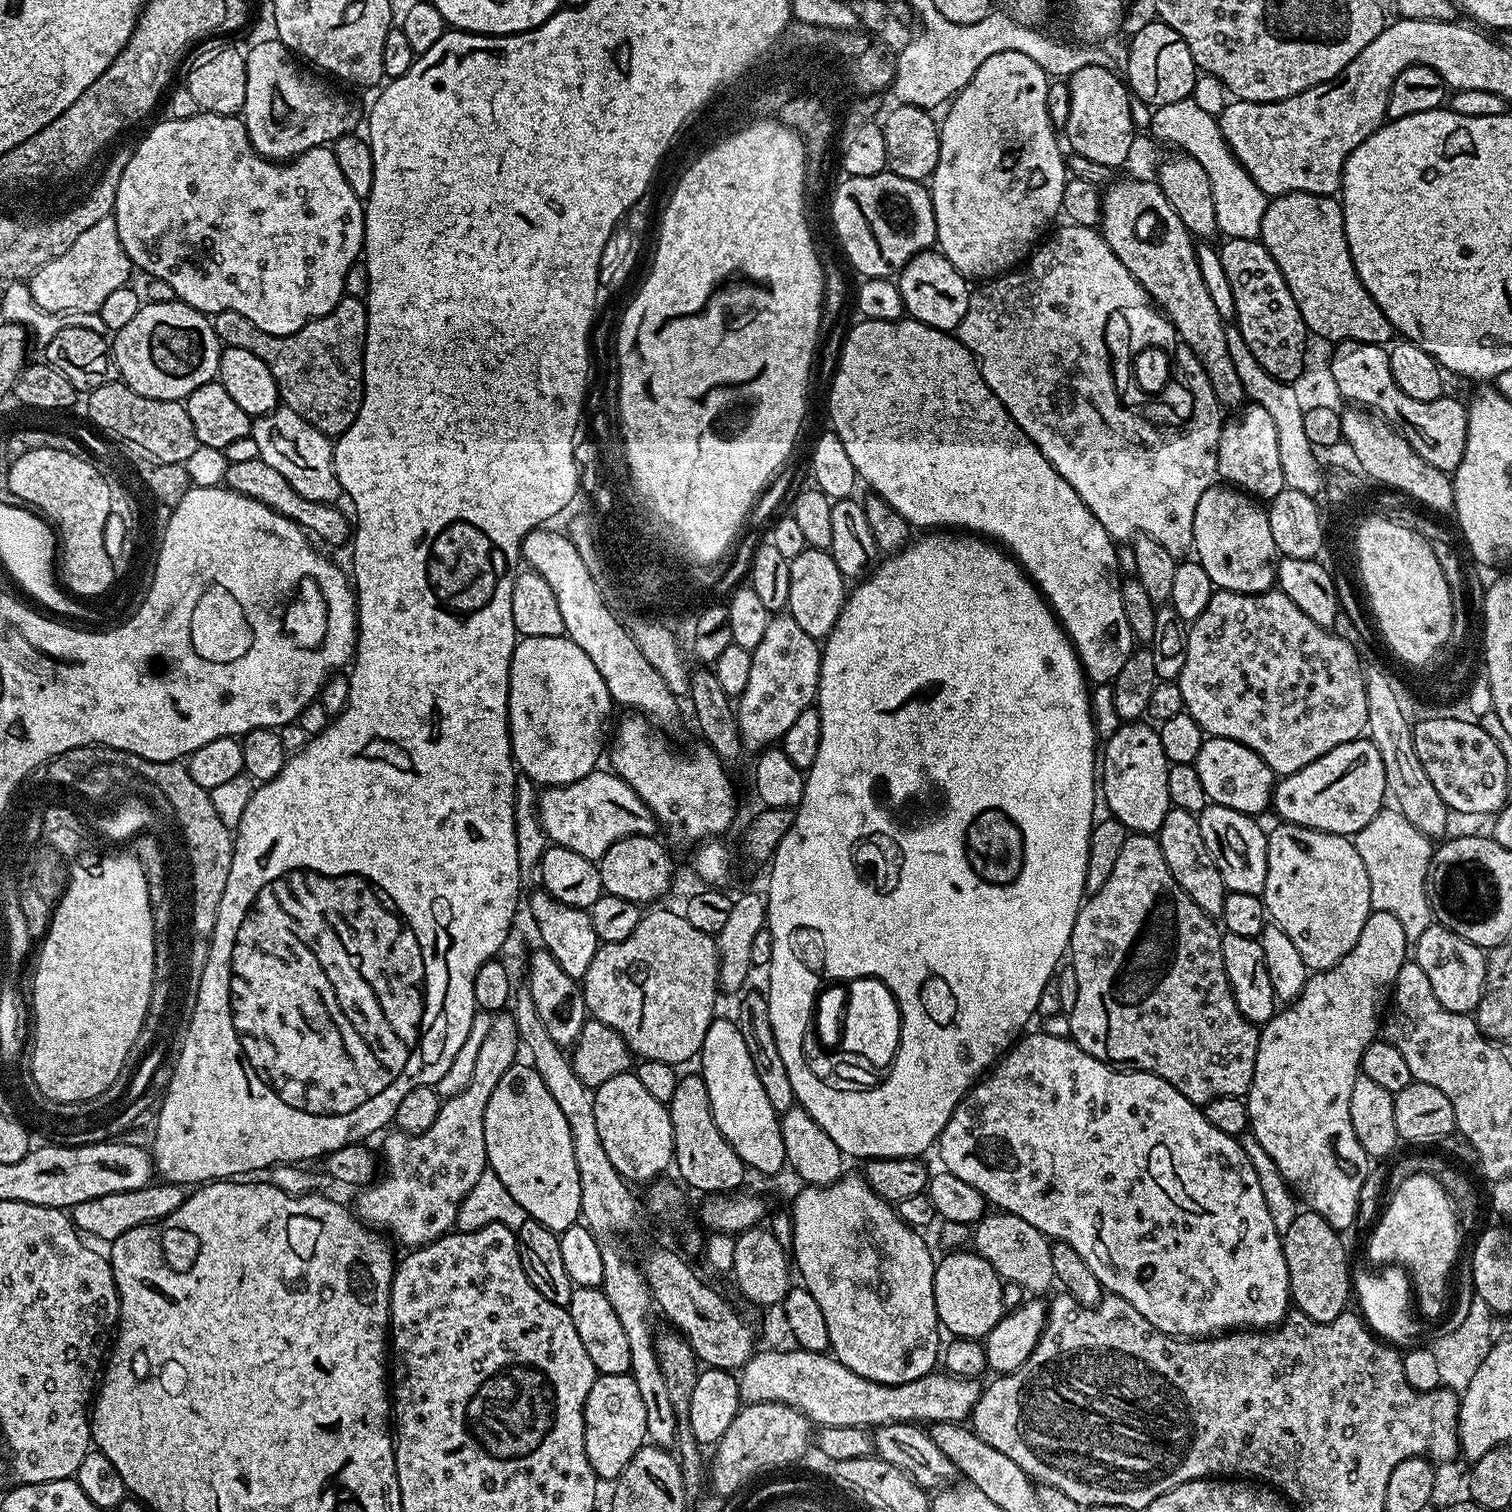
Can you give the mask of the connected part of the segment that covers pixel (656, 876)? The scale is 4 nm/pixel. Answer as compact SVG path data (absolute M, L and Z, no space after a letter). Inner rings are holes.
M655 835L627 836L616 840L614 846L602 854L598 863L607 895L641 906L652 906L663 901L660 899L672 888L672 858L656 839Z

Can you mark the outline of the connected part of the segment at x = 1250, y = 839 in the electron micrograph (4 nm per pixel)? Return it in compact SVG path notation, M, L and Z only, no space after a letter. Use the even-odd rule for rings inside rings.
M1209 803L1198 815L1199 830L1208 853L1214 858L1227 891L1261 895L1268 869L1268 839L1257 819L1221 804Z

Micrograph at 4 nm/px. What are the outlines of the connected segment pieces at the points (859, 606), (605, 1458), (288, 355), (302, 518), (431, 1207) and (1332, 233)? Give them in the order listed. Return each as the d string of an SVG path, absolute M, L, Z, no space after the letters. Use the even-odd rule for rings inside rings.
M936 530L936 531L933 531L933 532L932 532L932 533L931 533L931 534L924 534L924 537L922 537L922 538L921 538L921 540L916 540L916 539L913 539L913 540L912 540L912 541L911 541L911 543L909 543L909 545L908 545L908 547L906 547L906 548L901 548L901 549L900 549L900 551L899 551L899 552L897 552L897 553L895 553L895 554L892 554L892 555L889 555L889 556L888 556L888 557L887 557L887 558L884 558L884 561L882 561L882 560L883 560L883 559L881 559L881 560L880 560L880 561L879 561L879 564L880 564L880 563L881 563L881 564L880 564L880 568L879 568L879 564L878 564L878 566L876 566L876 567L873 567L873 568L872 568L872 569L871 569L871 571L869 571L869 572L868 572L868 573L867 573L867 575L865 575L865 576L864 576L864 577L863 577L863 579L861 579L861 580L860 580L860 581L859 581L859 583L857 583L857 584L860 584L860 583L861 583L861 584L860 584L860 585L858 585L858 586L857 586L857 588L856 588L856 589L854 589L854 590L853 590L853 592L852 592L852 589L851 589L851 591L849 591L849 592L848 592L848 593L847 593L847 596L846 596L846 599L845 599L845 601L844 601L844 609L843 609L843 610L842 610L842 614L838 614L838 622L837 622L837 623L836 623L836 625L835 625L835 626L834 626L834 630L833 630L833 631L832 631L832 633L830 633L830 635L828 635L828 636L827 636L827 638L826 638L826 639L825 639L825 640L824 640L824 641L823 641L823 644L822 644L822 651L821 651L821 654L820 654L820 685L819 685L819 686L818 686L818 690L817 690L817 691L816 691L816 698L815 698L815 701L814 701L814 704L815 704L815 707L817 707L817 708L819 708L819 709L820 709L820 717L821 717L821 718L822 718L822 746L821 746L821 747L820 747L820 749L819 749L819 750L818 750L818 758L814 758L814 766L810 766L810 767L809 767L809 768L807 768L807 769L806 769L806 775L805 775L805 778L804 778L804 797L803 797L803 798L801 798L801 799L800 799L800 803L799 803L799 805L798 805L798 807L797 807L797 808L796 808L796 809L795 809L795 814L796 814L796 821L794 821L794 823L792 823L792 827L791 827L791 828L788 828L788 829L787 829L787 830L786 830L786 834L785 834L785 835L784 835L784 837L783 837L783 838L782 838L782 842L778 842L778 846L777 846L777 847L776 847L776 853L774 853L774 854L773 854L773 856L772 856L772 859L771 859L771 861L770 861L770 867L769 867L769 868L768 868L768 869L767 869L767 871L768 871L768 870L769 870L769 872L768 872L768 892L767 892L767 891L766 891L766 899L767 899L767 901L768 901L768 918L767 918L767 921L766 921L766 926L767 926L767 927L768 927L768 928L769 928L769 930L771 930L771 932L772 932L772 941L773 941L773 942L774 942L774 950L773 950L773 951L772 951L772 960L771 960L771 962L770 962L770 963L768 963L768 965L767 965L767 966L766 966L766 972L768 972L768 989L766 989L766 995L767 995L767 997L768 997L768 1009L769 1009L769 1010L770 1010L770 1026L771 1026L771 1027L772 1027L772 1029L773 1029L773 1030L774 1030L774 1042L775 1042L775 1043L776 1043L776 1044L777 1044L777 1045L778 1045L778 1054L779 1054L779 1056L780 1056L780 1057L782 1057L782 1063L784 1063L784 1064L785 1064L785 1065L786 1065L786 1074L787 1074L787 1075L788 1075L788 1077L790 1077L790 1086L794 1086L794 1094L795 1094L795 1095L796 1095L796 1104L797 1104L797 1105L799 1105L799 1107L801 1107L801 1108L804 1108L804 1109L805 1109L805 1110L806 1110L806 1114L810 1114L810 1118L814 1118L814 1122L818 1122L818 1126L822 1126L822 1130L826 1130L826 1134L830 1134L830 1138L834 1138L834 1146L838 1146L838 1147L839 1147L839 1148L841 1148L841 1150L842 1150L842 1151L843 1151L843 1152L844 1152L844 1155L845 1155L845 1157L848 1157L848 1158L852 1158L852 1156L864 1156L864 1157L863 1157L863 1158L871 1158L871 1159L874 1159L874 1160L877 1160L877 1159L878 1159L878 1158L902 1158L902 1157L903 1157L903 1156L915 1156L915 1157L917 1157L917 1158L920 1158L920 1157L923 1157L923 1156L924 1156L924 1155L925 1155L925 1154L924 1154L924 1153L923 1153L923 1152L924 1152L924 1151L926 1151L926 1150L927 1150L927 1148L928 1148L928 1147L930 1147L930 1146L931 1146L931 1144L932 1144L932 1147L933 1147L933 1145L935 1145L935 1144L936 1144L936 1143L937 1143L937 1141L939 1141L939 1139L940 1139L940 1135L941 1135L941 1134L942 1134L942 1130L943 1130L943 1129L944 1129L944 1127L945 1127L945 1126L946 1126L946 1122L950 1122L950 1114L951 1114L951 1113L952 1113L952 1111L954 1111L954 1110L955 1110L955 1108L956 1108L956 1107L957 1107L957 1106L958 1106L958 1102L959 1102L959 1101L960 1101L960 1099L961 1099L961 1098L962 1098L962 1097L963 1097L963 1096L964 1096L964 1095L965 1095L965 1094L967 1094L967 1092L968 1092L968 1090L969 1090L969 1088L971 1088L971 1087L972 1087L972 1085L973 1085L973 1084L975 1084L975 1083L977 1083L977 1081L979 1081L979 1080L980 1080L980 1079L981 1079L981 1077L983 1077L983 1076L984 1076L984 1075L985 1075L985 1073L987 1073L987 1072L988 1072L988 1071L989 1071L989 1069L991 1069L991 1068L992 1068L992 1067L993 1067L993 1065L995 1065L995 1064L996 1064L996 1063L997 1063L997 1061L999 1061L999 1059L1000 1059L1000 1057L1001 1057L1001 1055L1002 1055L1002 1053L1003 1053L1003 1052L1004 1052L1004 1051L1005 1051L1005 1050L1007 1050L1007 1049L1009 1049L1009 1048L1011 1048L1011 1047L1012 1047L1012 1045L1013 1045L1013 1044L1015 1044L1015 1043L1016 1043L1016 1041L1017 1041L1017 1039L1018 1039L1018 1037L1019 1037L1019 1036L1020 1036L1020 1035L1021 1035L1021 1033L1023 1033L1023 1032L1024 1032L1024 1031L1025 1031L1025 1029L1024 1029L1024 1030L1023 1030L1023 1028L1024 1028L1024 1027L1026 1027L1026 1026L1027 1026L1027 1024L1028 1024L1028 1019L1030 1019L1030 1018L1031 1018L1031 1016L1033 1016L1033 1017L1035 1017L1035 1016L1036 1016L1036 1015L1037 1015L1037 1011L1036 1011L1036 1007L1037 1007L1037 1006L1038 1006L1038 998L1042 998L1042 990L1043 990L1043 989L1044 989L1044 987L1046 987L1046 986L1047 986L1047 984L1050 984L1050 983L1053 983L1053 980L1054 980L1054 977L1055 977L1055 976L1056 976L1056 975L1057 975L1057 972L1058 972L1058 969L1059 969L1059 968L1060 968L1060 967L1061 967L1061 964L1062 964L1062 961L1060 961L1060 959L1062 959L1062 958L1063 958L1063 956L1064 956L1064 959L1065 959L1065 956L1066 956L1066 953L1067 953L1067 952L1068 952L1068 943L1069 943L1069 942L1070 942L1070 934L1071 934L1071 933L1072 933L1072 931L1073 931L1073 930L1074 930L1074 922L1075 922L1075 921L1076 921L1076 915L1077 915L1077 914L1078 914L1078 910L1079 910L1079 909L1080 909L1080 906L1081 906L1081 903L1082 903L1082 901L1083 901L1083 900L1084 900L1084 899L1085 899L1085 896L1086 896L1086 893L1085 893L1085 891L1084 891L1084 883L1085 883L1085 882L1086 882L1086 862L1087 862L1087 861L1088 861L1088 839L1089 839L1089 838L1090 838L1090 834L1091 834L1091 833L1092 833L1092 825L1093 825L1093 823L1094 823L1094 817L1095 817L1095 816L1096 816L1096 815L1097 815L1097 813L1096 813L1096 814L1095 814L1095 812L1096 812L1096 800L1097 800L1097 804L1098 804L1098 737L1097 737L1097 734L1096 734L1096 725L1095 725L1095 724L1094 724L1094 723L1093 723L1093 712L1092 712L1092 701L1091 701L1091 699L1090 699L1090 684L1089 684L1089 681L1088 681L1088 680L1087 680L1087 679L1086 679L1086 677L1085 677L1085 674L1084 674L1084 669L1083 669L1083 668L1081 668L1081 667L1080 667L1080 657L1079 657L1079 656L1077 656L1077 655L1076 655L1076 649L1075 649L1075 648L1073 648L1073 647L1072 647L1072 641L1071 641L1071 640L1069 640L1069 638L1068 638L1068 636L1067 636L1067 635L1066 635L1066 633L1064 633L1064 627L1062 627L1062 625L1061 625L1061 624L1060 624L1060 622L1059 622L1059 620L1057 620L1057 619L1056 619L1056 613L1055 613L1055 612L1053 612L1053 611L1052 611L1052 608L1051 608L1051 606L1050 606L1050 605L1049 605L1049 604L1048 604L1048 601L1047 601L1047 600L1045 600L1045 599L1044 599L1044 596L1043 596L1043 595L1042 595L1042 593L1041 593L1041 592L1040 592L1040 589L1039 589L1039 588L1037 588L1037 587L1036 587L1036 585L1035 585L1035 583L1034 583L1034 581L1033 581L1033 579L1032 579L1032 577L1031 577L1031 576L1027 576L1027 575L1026 575L1026 573L1025 573L1025 572L1024 572L1024 569L1023 569L1023 568L1021 568L1021 567L1020 567L1020 564L1019 564L1019 562L1018 562L1018 561L1016 561L1016 559L1014 559L1014 558L1013 558L1013 557L1012 557L1012 556L1011 556L1011 555L1009 555L1009 553L1008 553L1008 552L1007 552L1007 551L1005 551L1005 549L1003 549L1003 548L1001 548L1001 547L999 547L999 546L997 546L997 545L996 545L996 544L995 544L995 543L992 543L992 542L989 542L989 541L988 541L988 540L987 540L987 539L984 539L984 538L981 538L981 537L980 537L980 536L979 536L979 535L976 535L976 534L957 534L957 533L956 533L956 532L955 532L955 531L952 531L952 530ZM860 972L876 972L876 976L884 976L884 980L888 980L888 984L892 984L892 988L893 988L893 990L894 990L894 994L898 994L898 1004L899 1004L899 1005L900 1005L900 1015L901 1015L901 1016L902 1016L902 1017L903 1017L903 1024L902 1024L902 1026L901 1026L901 1036L900 1036L900 1038L901 1038L901 1041L902 1041L902 1046L901 1046L901 1047L900 1047L900 1048L899 1048L899 1049L898 1049L898 1050L897 1050L897 1052L896 1052L896 1056L895 1056L895 1060L893 1060L893 1062L892 1062L892 1067L891 1067L891 1069L890 1069L890 1071L889 1071L889 1074L888 1074L888 1076L887 1076L887 1078L885 1078L885 1080L882 1080L882 1081L879 1081L879 1082L876 1082L876 1083L873 1083L873 1084L872 1084L872 1085L871 1085L871 1086L872 1086L872 1087L873 1087L873 1088L860 1088L860 1089L858 1089L858 1090L857 1090L857 1092L843 1092L843 1090L842 1090L842 1089L840 1089L840 1088L835 1088L835 1086L834 1086L834 1085L832 1085L832 1084L827 1084L827 1082L828 1082L828 1083L832 1083L832 1082L829 1082L829 1081L828 1081L828 1080L827 1080L827 1079L824 1079L824 1080L825 1080L825 1081L824 1081L824 1080L804 1080L804 1043L806 1043L806 1041L807 1041L807 1040L808 1040L808 1039L809 1039L809 1037L808 1037L808 1035L807 1035L807 1034L806 1034L806 1026L807 1026L807 1025L808 1025L808 1024L811 1024L811 1023L812 1023L812 1015L811 1015L811 1014L810 1014L810 1010L809 1010L809 1009L808 1009L808 1004L809 1004L809 1003L810 1003L810 1001L812 1001L812 988L816 988L816 980L820 980L820 976L860 976Z
M631 1374L597 1375L584 1407L584 1437L588 1461L601 1481L615 1481L622 1470L626 1470L630 1458L644 1447L648 1440L646 1405L642 1403L638 1385Z
M351 294L345 295L324 317L314 318L289 336L275 336L266 330L260 330L249 318L234 310L219 312L211 317L214 330L218 334L221 345L238 350L250 350L254 358L262 358L266 366L270 366L270 374L274 374L274 382L278 386L280 404L294 410L310 426L329 438L341 436L358 418L358 410L364 401L364 347L366 346L366 330L368 329L368 305Z
M259 458L251 459L236 460L232 465L224 468L223 483L226 487L246 498L254 498L258 502L262 502L262 506L270 506L270 510L295 520L305 532L311 534L317 541L325 540L328 544L347 545L349 543L354 528L350 523L347 511L344 513L336 504L310 502L310 498L302 498L302 494L298 494L298 490L294 490L294 486L290 486L290 482L286 482L286 478L282 478L282 474L278 474L278 470L274 470L274 466L266 466L266 462Z
M496 1014L492 1016L492 1025L489 1033L486 1034L486 1042L482 1042L482 1047L478 1049L478 1062L474 1062L474 1074L470 1074L470 1082L466 1086L466 1090L462 1090L458 1094L447 1097L441 1103L438 1110L438 1118L434 1118L434 1126L430 1126L430 1130L426 1130L422 1134L406 1134L399 1130L392 1130L387 1133L388 1137L384 1140L384 1156L382 1152L382 1164L388 1169L383 1169L382 1175L375 1182L361 1187L360 1192L356 1196L356 1204L354 1203L354 1211L365 1224L376 1230L383 1230L390 1234L393 1241L401 1240L407 1246L419 1246L421 1244L429 1244L431 1240L437 1240L440 1236L453 1231L456 1215L460 1209L460 1203L466 1198L466 1194L470 1194L470 1190L474 1190L474 1182L478 1182L478 1178L488 1168L488 1155L486 1154L486 1134L484 1133L484 1119L486 1118L486 1102L490 1102L490 1094L494 1094L494 1086L498 1086L498 1081L502 1078L502 1074L506 1074L506 1070L510 1070L513 1064L517 1063L518 1057L521 1055L522 1045L520 1043L520 1035L518 1034L518 1026L514 1022L511 1014Z
M1291 192L1285 196L1271 197L1266 214L1262 218L1262 230L1258 239L1274 258L1278 270L1282 270L1282 278L1286 278L1286 286L1290 286L1294 302L1298 302L1298 310L1309 333L1316 335L1317 332L1322 339L1332 340L1331 342L1353 340L1367 344L1389 343L1388 339L1394 336L1393 326L1382 314L1378 302L1370 298L1370 294L1358 278L1346 242L1344 209L1339 199L1309 192Z

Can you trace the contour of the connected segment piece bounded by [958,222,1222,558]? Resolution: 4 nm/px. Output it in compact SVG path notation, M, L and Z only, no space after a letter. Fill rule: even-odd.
M1071 222L1065 225L1065 228L1058 229L1052 237L1049 235L1027 257L1028 268L1021 267L989 279L977 287L980 288L977 292L975 289L969 295L966 314L958 329L958 338L976 357L986 386L990 386L994 395L1008 407L1010 418L1014 418L1014 422L1018 422L1018 426L1034 442L1034 446L1042 450L1050 466L1054 466L1054 470L1058 470L1058 474L1062 474L1062 478L1066 478L1066 482L1074 486L1078 498L1088 507L1090 514L1098 518L1098 522L1110 533L1113 541L1128 542L1139 535L1149 536L1154 538L1154 542L1166 546L1172 556L1183 557L1193 547L1194 512L1198 500L1218 480L1216 467L1222 409L1216 402L1212 385L1201 383L1201 388L1192 388L1196 401L1194 414L1188 424L1171 435L1150 434L1150 430L1147 430L1150 419L1133 418L1129 413L1123 413L1120 404L1116 403L1116 394L1110 394L1104 404L1096 408L1082 402L1078 406L1088 410L1080 412L1066 410L1068 400L1052 396L1054 382L1058 380L1056 358L1058 354L1062 354L1062 344L1068 346L1066 330L1076 330L1076 320L1098 320L1100 312L1108 318L1110 314L1124 310L1122 302L1126 302L1126 298L1138 301L1146 295L1130 270L1126 270L1126 266L1118 262L1118 254L1110 250L1096 228Z

